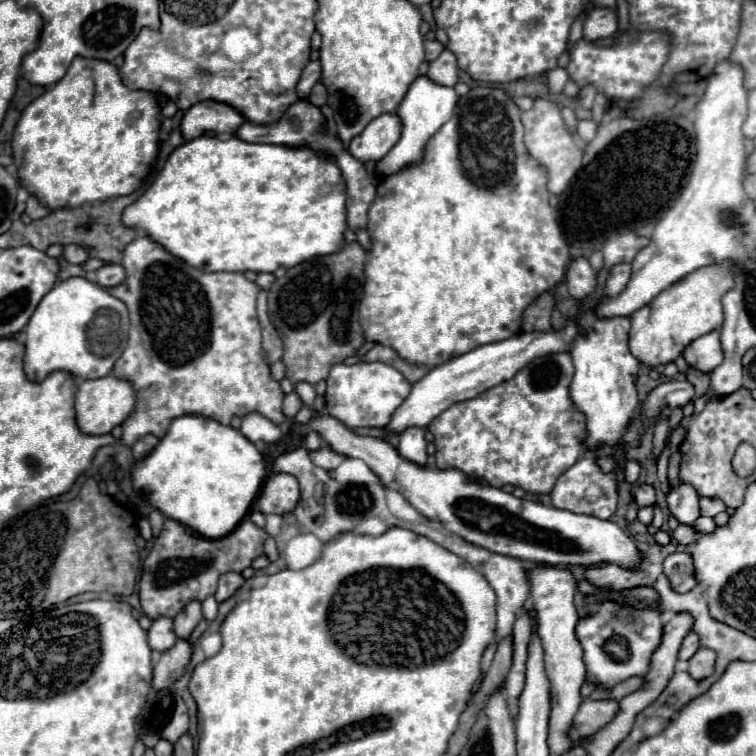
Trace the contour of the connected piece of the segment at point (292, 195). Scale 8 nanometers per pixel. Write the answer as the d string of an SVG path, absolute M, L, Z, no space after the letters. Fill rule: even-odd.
M199 136L191 142L185 142L177 146L161 172L155 176L153 184L143 192L143 196L127 206L123 210L123 222L125 226L133 226L133 230L143 230L153 238L157 244L165 246L171 254L177 254L183 262L189 262L189 266L197 266L199 270L205 272L275 272L279 266L291 268L297 266L313 256L325 256L333 254L341 248L343 244L343 232L347 228L345 222L345 180L341 176L341 170L337 164L327 162L323 156L317 156L311 148L285 148L285 146L275 146L275 144L251 144L243 142L237 136L231 136L229 140L219 140L215 136Z

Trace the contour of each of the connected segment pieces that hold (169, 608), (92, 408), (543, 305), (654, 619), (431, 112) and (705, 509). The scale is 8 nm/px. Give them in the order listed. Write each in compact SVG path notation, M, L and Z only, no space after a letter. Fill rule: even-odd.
M243 518L241 524L227 536L209 540L203 536L193 536L175 520L165 520L161 534L153 542L153 550L143 562L143 574L139 580L139 600L145 616L151 620L159 616L175 618L179 610L191 600L205 600L207 596L215 594L217 580L225 572L243 572L251 566L253 558L263 554L267 532L255 526L249 518ZM185 544L185 556L183 556Z
M113 374L99 380L83 380L75 392L75 418L83 434L101 436L109 434L117 424L121 424L135 406L135 392L129 382L115 378Z
M543 292L535 298L535 302L523 314L523 332L533 330L553 330L551 326L551 312L555 310L555 296L551 292Z
M639 610L637 622L579 622L577 638L583 646L587 682L597 686L615 686L631 676L643 676L649 670L649 658L661 642L663 620L659 610Z
M419 76L411 86L409 86L409 92L405 94L403 102L399 104L397 108L397 114L403 122L403 132L401 132L401 138L399 142L391 148L391 152L379 160L377 164L377 174L393 174L397 170L401 170L403 166L411 164L411 162L417 162L421 158L421 152L423 152L423 146L427 144L427 140L451 118L453 114L453 108L457 104L459 96L455 94L453 88L447 88L447 86L439 86L435 82L431 82L427 76Z
M699 498L699 508L701 508L701 516L715 516L723 512L727 506L719 498Z

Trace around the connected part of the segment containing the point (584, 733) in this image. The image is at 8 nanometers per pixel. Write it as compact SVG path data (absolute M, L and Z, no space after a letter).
M585 700L569 728L569 738L573 742L579 742L581 738L593 736L597 730L601 730L613 716L617 714L617 702L615 700Z

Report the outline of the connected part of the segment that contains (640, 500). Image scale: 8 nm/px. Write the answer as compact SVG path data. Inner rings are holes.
M641 484L635 492L635 502L639 506L653 506L655 504L655 490L651 484Z

